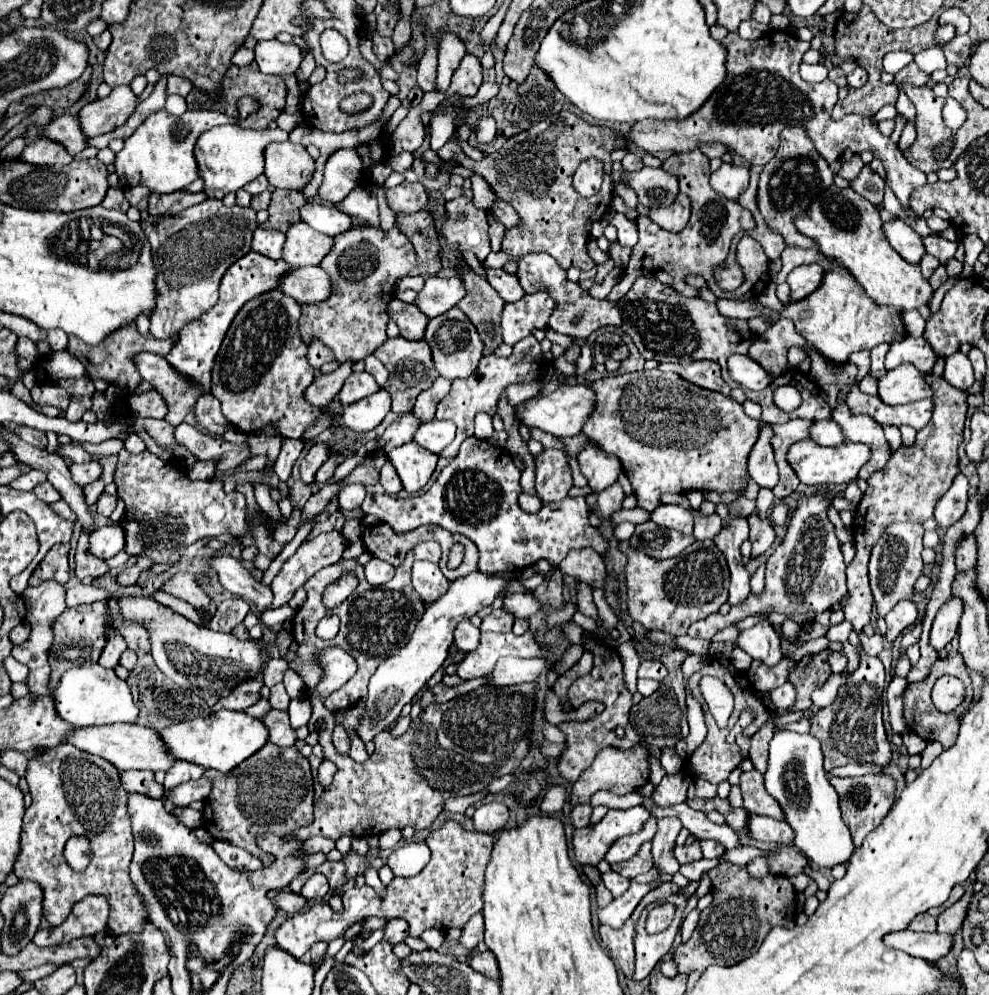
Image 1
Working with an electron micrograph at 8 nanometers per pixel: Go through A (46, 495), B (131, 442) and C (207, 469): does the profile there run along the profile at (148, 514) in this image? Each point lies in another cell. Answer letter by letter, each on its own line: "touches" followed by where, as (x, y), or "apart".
A: apart
B: touches (134, 453)
C: touches (196, 480)

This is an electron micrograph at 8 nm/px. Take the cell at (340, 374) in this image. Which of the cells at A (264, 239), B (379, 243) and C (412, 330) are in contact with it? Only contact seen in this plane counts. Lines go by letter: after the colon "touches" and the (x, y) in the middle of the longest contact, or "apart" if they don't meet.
A: apart
B: touches (348, 359)
C: apart

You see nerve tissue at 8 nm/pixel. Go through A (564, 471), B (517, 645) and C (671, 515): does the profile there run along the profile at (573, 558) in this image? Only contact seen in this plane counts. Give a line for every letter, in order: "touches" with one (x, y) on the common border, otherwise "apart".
A: apart
B: apart
C: apart

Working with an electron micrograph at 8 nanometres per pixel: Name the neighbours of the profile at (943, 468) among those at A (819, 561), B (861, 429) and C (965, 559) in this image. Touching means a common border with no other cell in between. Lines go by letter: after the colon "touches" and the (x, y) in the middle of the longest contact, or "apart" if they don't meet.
A: touches (845, 584)
B: touches (883, 467)
C: apart

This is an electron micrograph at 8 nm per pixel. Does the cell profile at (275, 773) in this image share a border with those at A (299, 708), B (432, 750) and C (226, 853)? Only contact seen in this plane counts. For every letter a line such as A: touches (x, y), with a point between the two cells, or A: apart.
A: apart
B: touches (311, 821)
C: touches (239, 847)

